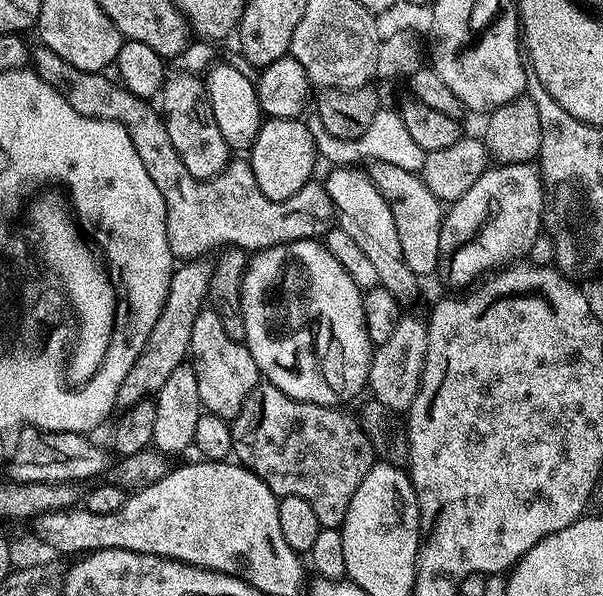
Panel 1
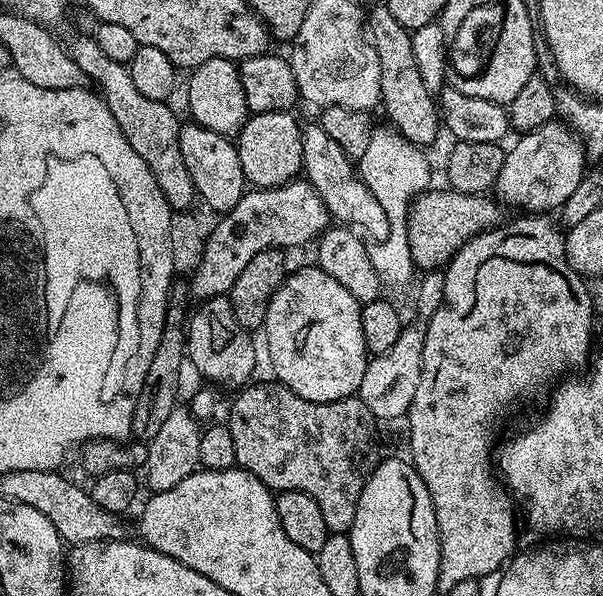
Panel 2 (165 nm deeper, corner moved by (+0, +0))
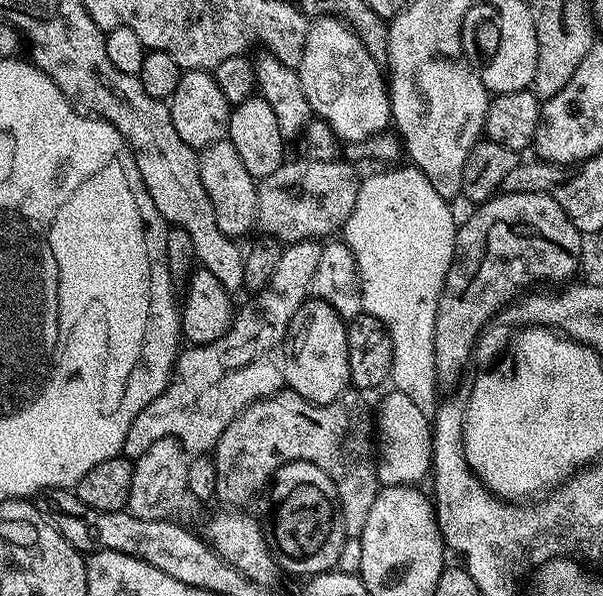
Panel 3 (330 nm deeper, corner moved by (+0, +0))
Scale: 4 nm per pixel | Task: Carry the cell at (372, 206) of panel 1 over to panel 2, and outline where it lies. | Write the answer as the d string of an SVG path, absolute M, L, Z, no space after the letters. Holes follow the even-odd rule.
M318 122L305 123L300 133L302 134L303 175L308 183L313 184L318 190L324 205L328 208L329 217L341 225L359 230L365 237L373 236L371 238L373 241L385 240L390 230L386 210L382 210L378 198L370 194L370 190L360 179L353 161L342 150L342 146L338 146L338 142L334 142L334 138L330 138L330 134L326 134L326 130L322 130Z

